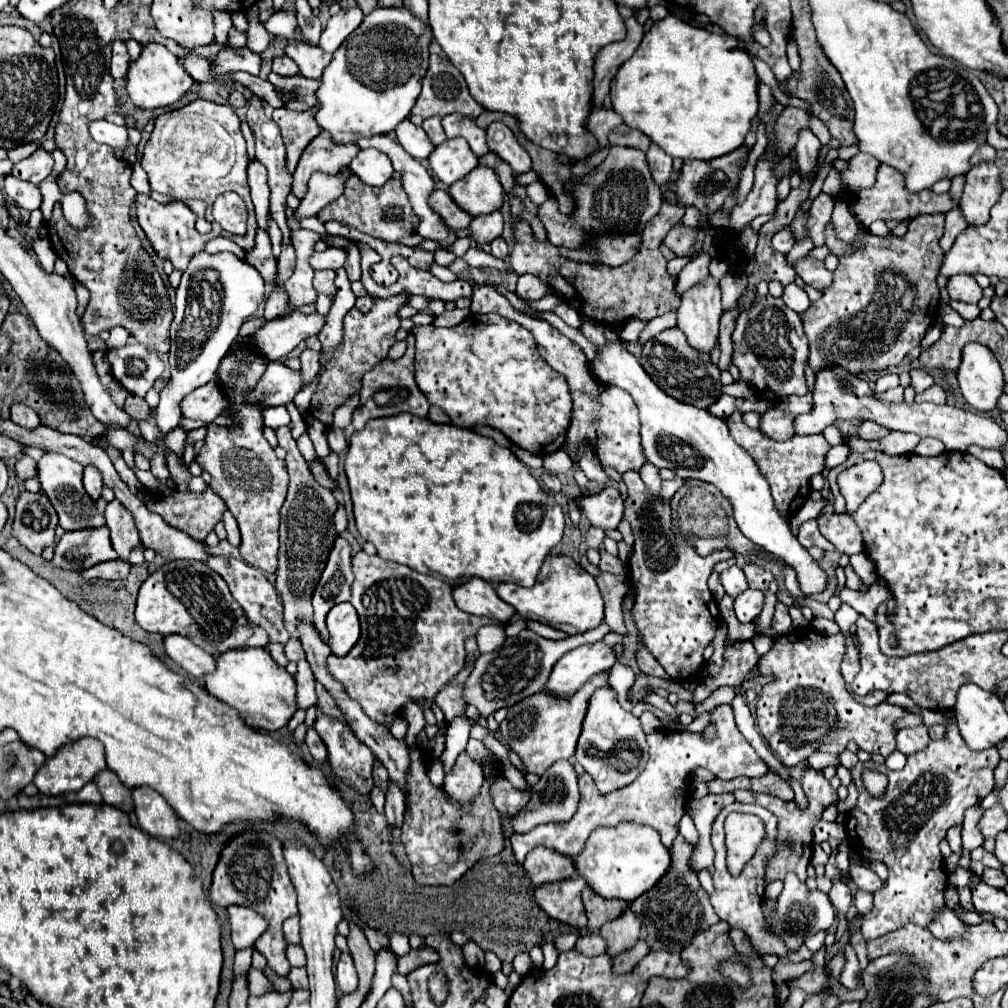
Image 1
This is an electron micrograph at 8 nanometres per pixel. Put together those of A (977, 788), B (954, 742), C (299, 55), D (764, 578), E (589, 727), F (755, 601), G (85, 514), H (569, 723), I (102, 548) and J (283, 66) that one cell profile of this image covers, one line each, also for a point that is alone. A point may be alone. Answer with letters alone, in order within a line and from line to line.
A B
C
D
E
F
G
H
I
J

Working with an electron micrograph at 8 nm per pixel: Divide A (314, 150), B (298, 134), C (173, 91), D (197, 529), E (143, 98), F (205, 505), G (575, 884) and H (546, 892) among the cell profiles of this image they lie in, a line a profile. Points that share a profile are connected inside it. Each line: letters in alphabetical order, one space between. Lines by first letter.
A
B
C E
D F
G H

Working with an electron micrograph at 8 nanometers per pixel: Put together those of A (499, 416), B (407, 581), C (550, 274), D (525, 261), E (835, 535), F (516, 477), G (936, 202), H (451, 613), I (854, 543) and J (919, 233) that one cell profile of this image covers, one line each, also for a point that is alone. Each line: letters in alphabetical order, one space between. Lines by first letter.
A
B H
C D
E I
F
G
J

